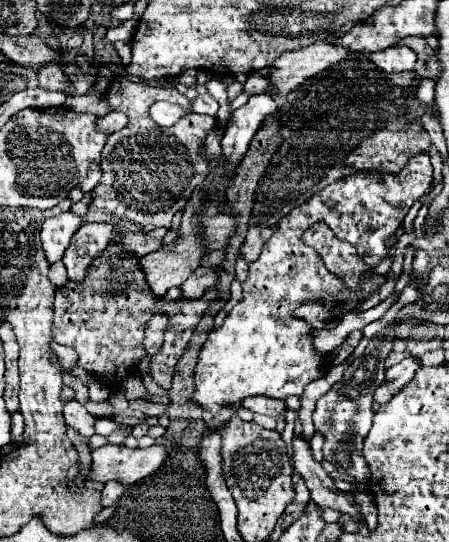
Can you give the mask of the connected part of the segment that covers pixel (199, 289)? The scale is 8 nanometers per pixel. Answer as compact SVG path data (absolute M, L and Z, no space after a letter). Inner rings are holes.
M196 268L186 282L180 286L180 298L198 298L204 296L218 280L216 268Z

